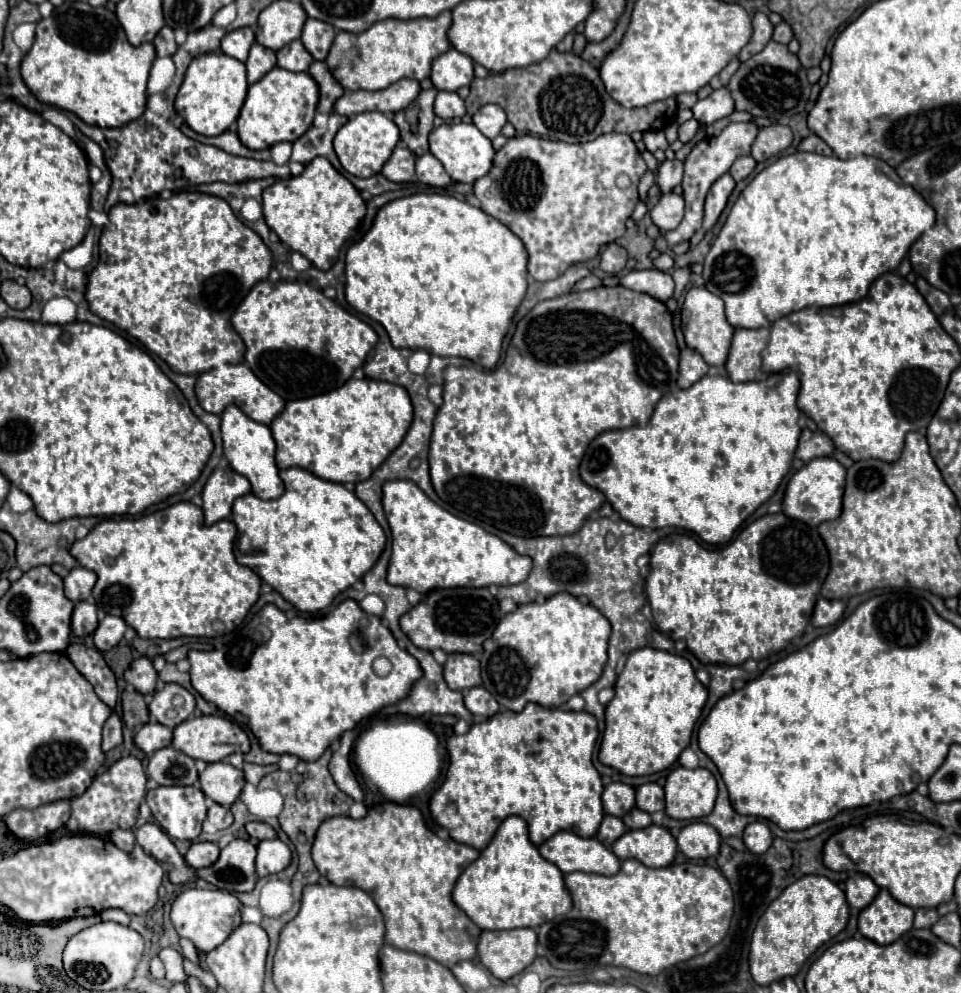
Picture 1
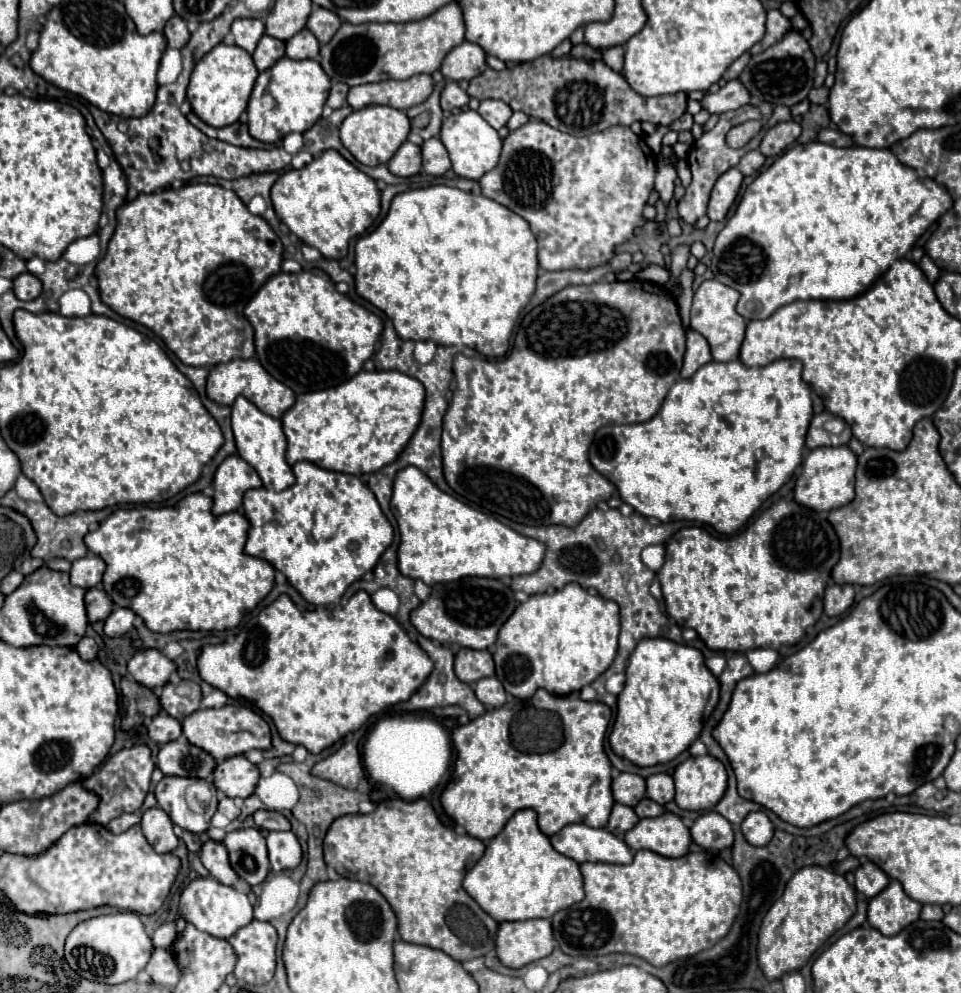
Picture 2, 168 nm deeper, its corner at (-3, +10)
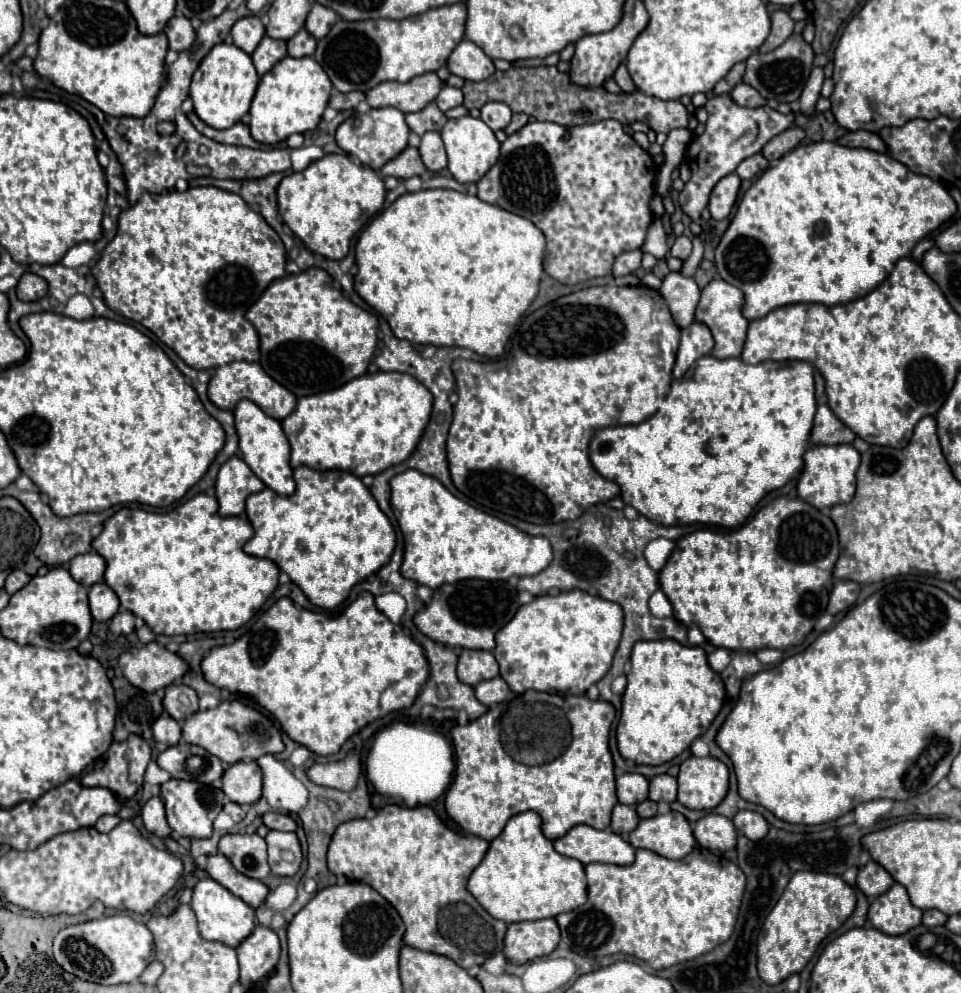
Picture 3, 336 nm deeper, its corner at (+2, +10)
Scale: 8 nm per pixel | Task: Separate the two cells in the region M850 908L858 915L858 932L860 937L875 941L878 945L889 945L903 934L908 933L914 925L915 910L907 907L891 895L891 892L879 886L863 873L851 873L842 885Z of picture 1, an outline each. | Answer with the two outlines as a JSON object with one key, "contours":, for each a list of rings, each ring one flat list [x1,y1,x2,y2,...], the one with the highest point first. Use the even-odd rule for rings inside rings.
{"contours":[[[851,873,842,885,850,908,857,912,870,905,879,893,879,886,863,873]],[[880,888,873,902,856,914,860,937,889,945,913,928,915,910,899,903,889,890]]]}

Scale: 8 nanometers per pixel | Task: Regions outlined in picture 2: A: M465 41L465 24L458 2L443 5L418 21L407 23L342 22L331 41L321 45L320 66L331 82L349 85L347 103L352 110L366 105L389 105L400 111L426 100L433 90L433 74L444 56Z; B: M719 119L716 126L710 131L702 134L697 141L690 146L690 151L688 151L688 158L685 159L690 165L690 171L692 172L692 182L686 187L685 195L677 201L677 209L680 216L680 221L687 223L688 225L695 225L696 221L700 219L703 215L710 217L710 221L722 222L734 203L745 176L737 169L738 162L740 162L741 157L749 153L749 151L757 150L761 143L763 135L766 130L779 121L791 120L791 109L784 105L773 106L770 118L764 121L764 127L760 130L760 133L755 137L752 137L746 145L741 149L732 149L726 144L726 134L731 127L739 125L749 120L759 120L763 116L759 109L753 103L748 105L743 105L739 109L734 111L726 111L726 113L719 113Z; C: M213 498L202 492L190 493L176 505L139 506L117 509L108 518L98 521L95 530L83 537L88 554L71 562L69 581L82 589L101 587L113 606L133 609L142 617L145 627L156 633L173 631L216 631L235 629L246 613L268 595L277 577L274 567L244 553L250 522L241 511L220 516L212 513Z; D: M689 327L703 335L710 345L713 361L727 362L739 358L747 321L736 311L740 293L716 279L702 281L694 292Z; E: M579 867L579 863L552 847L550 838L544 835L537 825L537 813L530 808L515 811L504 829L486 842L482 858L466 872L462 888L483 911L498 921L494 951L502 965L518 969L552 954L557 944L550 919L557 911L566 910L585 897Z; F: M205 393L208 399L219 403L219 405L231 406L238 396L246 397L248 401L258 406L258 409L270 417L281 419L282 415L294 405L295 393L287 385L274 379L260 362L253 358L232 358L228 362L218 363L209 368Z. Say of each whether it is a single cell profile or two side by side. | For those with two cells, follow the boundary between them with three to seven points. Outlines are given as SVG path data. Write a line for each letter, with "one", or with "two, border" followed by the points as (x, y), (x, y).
A: two, border (429, 74), (421, 72), (408, 78), (386, 78), (349, 87)
B: two, border (736, 166), (728, 168), (713, 184), (708, 198), (706, 214)
C: two, border (88, 553), (99, 556), (105, 565), (100, 586)
D: one
E: two, border (549, 919), (547, 917), (538, 917), (502, 921), (499, 923)
F: one

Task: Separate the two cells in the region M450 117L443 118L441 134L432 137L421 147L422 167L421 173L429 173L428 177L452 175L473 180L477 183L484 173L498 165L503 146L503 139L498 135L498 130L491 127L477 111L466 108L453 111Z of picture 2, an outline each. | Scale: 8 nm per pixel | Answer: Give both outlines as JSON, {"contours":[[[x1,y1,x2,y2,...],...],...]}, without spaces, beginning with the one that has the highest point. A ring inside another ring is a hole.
{"contours":[[[466,108,453,111,450,117,443,118,440,138,446,147,451,161,452,175,473,180,477,183,484,173,498,165,503,146,503,139,498,130,491,127,477,111]],[[440,136,432,137,421,147,422,167,421,173,429,173,428,177,448,175,451,171,449,153,444,147]]]}

